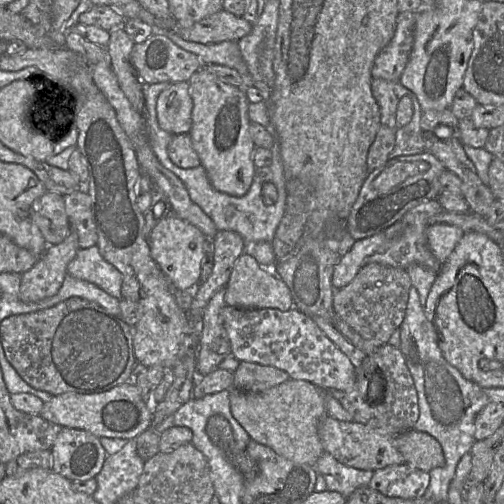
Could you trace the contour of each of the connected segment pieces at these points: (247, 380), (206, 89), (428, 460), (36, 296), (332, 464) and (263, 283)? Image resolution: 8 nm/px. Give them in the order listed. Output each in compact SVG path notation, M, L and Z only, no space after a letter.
M240 362L233 373L233 387L243 392L260 393L289 379L289 375L278 368Z
M203 67L199 68L189 79L189 92L193 101L192 126L189 131L192 146L212 187L222 193L234 197L244 196L250 189L256 167L252 155L255 145L250 137L250 119L248 117L249 101L245 89L222 82L217 76Z
M412 429L395 436L393 440L405 463L419 470L430 472L445 465L440 443L428 433Z
M70 226L69 235L63 242L49 245L38 262L21 274L20 300L35 303L56 295L68 274L68 265L79 249L78 234Z
M325 452L313 468L324 477L328 491L338 492L347 499L356 489L369 486L374 473L346 466Z
M244 252L233 266L225 287L225 304L243 309L274 308L280 311L292 309L293 301L285 282L272 269L266 269Z

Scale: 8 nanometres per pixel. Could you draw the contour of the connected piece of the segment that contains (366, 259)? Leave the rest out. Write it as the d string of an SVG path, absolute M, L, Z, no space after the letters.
M436 199L423 202L403 215L401 221L404 224L404 230L399 236L389 238L384 231L380 231L372 236L356 240L350 249L340 257L334 267L332 274L333 288L339 289L346 286L363 266L370 263L403 269L407 269L412 264L417 264L438 272L442 264L436 259L428 246L426 229L430 225L430 219L441 211L443 209Z

